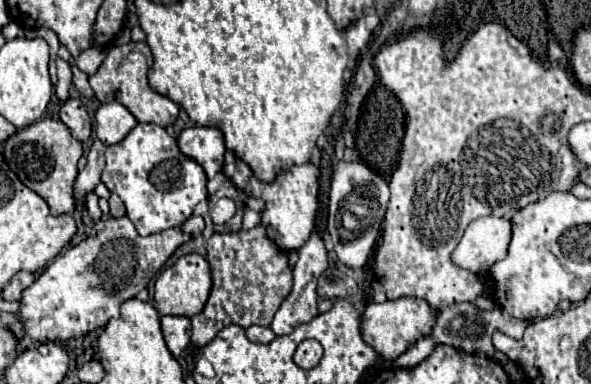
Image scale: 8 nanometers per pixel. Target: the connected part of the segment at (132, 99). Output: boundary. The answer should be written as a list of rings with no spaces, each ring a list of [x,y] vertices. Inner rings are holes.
[[[130,42],[126,46],[112,48],[106,54],[98,72],[90,76],[90,86],[100,102],[118,100],[122,106],[126,106],[134,114],[138,122],[154,122],[158,126],[172,126],[178,118],[180,106],[172,102],[168,96],[162,96],[150,88],[146,80],[150,66],[152,66],[152,52],[146,46],[146,42]]]

